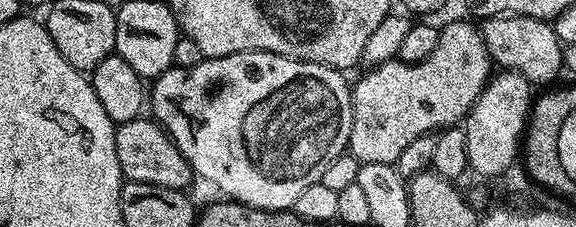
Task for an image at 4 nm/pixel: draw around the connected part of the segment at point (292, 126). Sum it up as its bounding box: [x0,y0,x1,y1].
[149,51,352,211]

